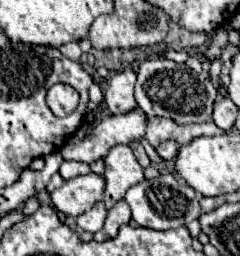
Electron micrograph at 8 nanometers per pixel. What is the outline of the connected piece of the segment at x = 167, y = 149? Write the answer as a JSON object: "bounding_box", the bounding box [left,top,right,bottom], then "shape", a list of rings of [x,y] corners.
{"bounding_box":[155,140,179,160],"shape":[[[169,140],[169,142],[159,144],[159,148],[155,148],[155,150],[157,150],[157,154],[159,154],[161,160],[175,160],[177,148],[179,148],[179,146],[177,146],[173,140]]]}

